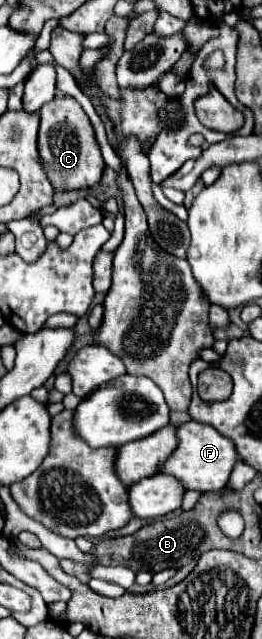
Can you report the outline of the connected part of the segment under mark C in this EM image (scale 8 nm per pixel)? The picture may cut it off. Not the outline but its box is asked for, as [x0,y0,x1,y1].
[39,97,105,191]

